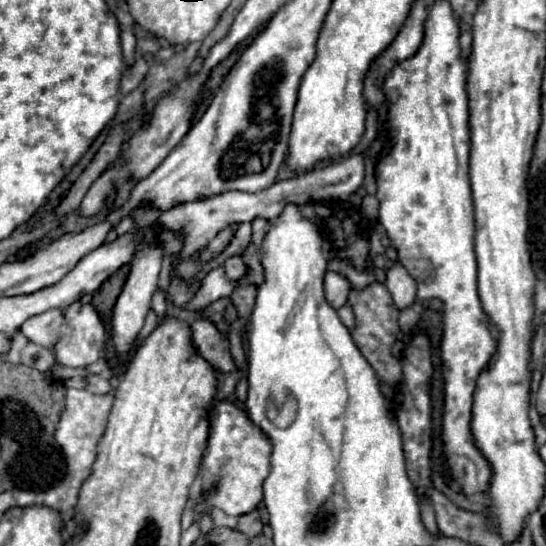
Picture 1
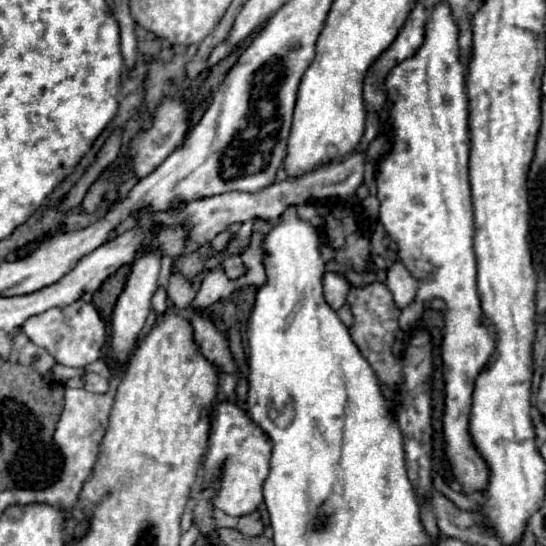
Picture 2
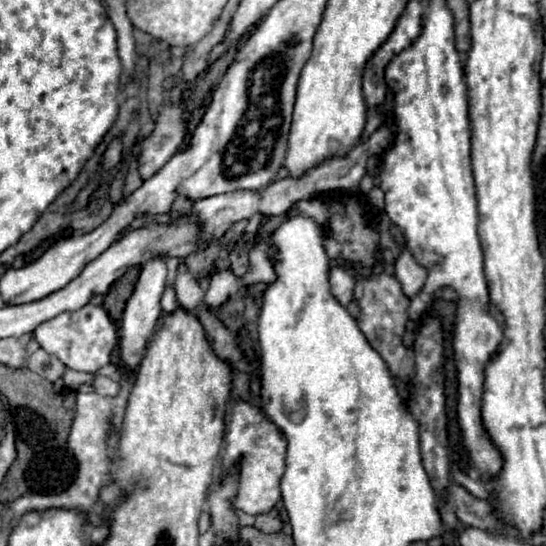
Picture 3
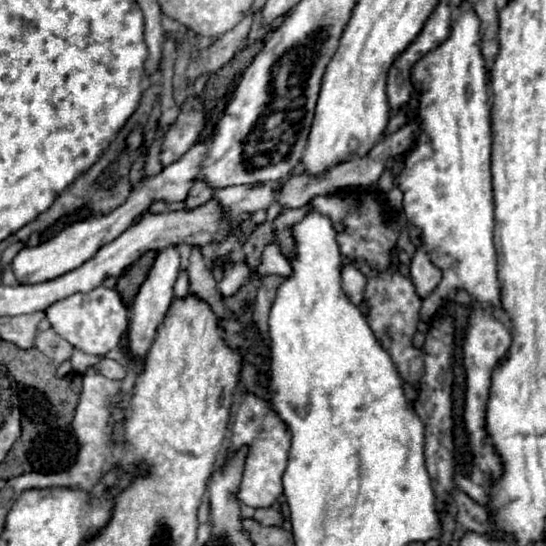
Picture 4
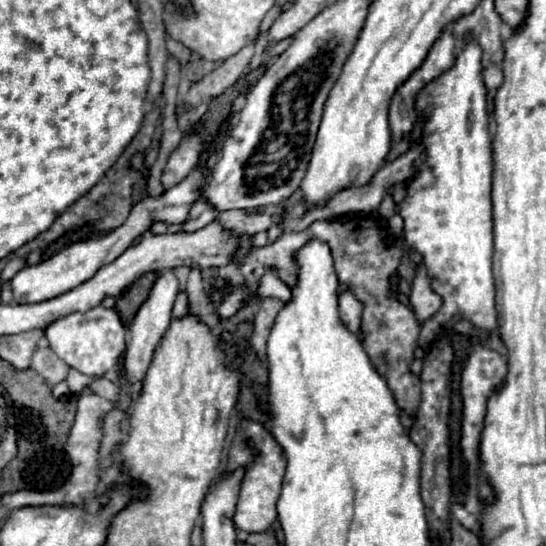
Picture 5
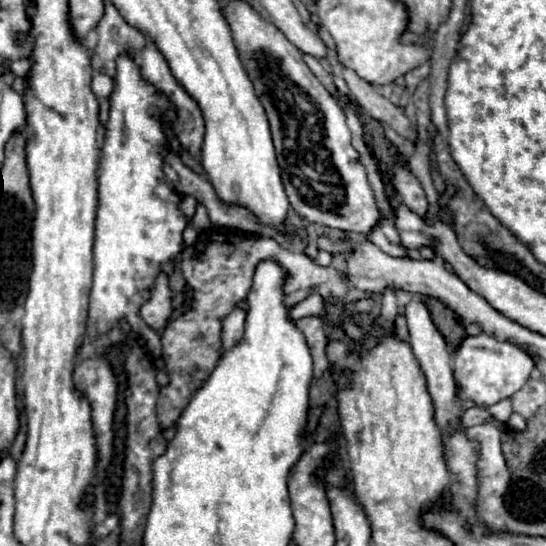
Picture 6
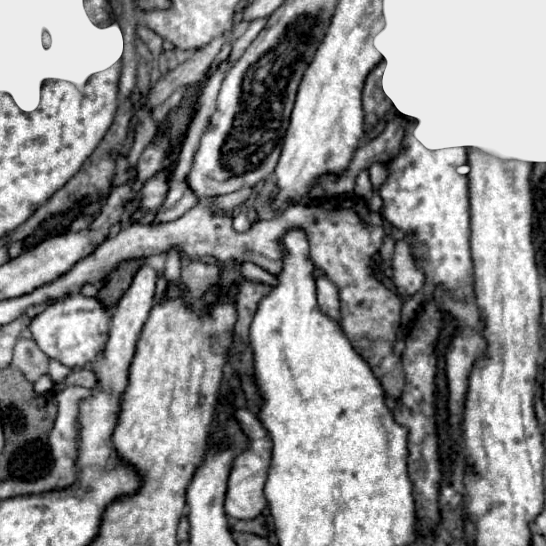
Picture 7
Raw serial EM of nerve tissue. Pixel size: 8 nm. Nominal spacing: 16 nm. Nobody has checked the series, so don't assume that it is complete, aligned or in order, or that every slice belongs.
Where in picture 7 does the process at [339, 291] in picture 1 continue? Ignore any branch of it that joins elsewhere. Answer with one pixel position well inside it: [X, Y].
[328, 296]

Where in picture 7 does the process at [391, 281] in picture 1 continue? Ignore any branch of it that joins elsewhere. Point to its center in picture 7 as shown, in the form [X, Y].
[408, 279]

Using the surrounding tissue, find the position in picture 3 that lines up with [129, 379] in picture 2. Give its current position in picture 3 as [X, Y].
[141, 382]

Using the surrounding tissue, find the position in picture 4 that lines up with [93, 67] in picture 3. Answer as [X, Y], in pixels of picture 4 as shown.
[119, 51]

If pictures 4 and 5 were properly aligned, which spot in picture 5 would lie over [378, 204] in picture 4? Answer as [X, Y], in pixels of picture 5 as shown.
[378, 230]

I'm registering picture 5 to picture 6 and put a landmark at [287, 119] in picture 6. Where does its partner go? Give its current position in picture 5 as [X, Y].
[306, 101]

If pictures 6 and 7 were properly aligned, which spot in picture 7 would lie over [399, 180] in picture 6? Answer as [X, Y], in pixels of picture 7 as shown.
[166, 144]

